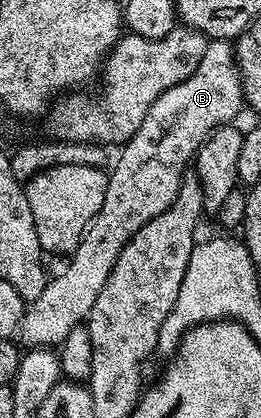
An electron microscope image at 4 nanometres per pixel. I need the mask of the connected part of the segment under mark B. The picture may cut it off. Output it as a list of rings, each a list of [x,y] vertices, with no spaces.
[[[213,40],[208,43],[205,50],[205,58],[201,58],[201,66],[185,78],[177,86],[165,90],[153,106],[149,106],[149,114],[145,114],[145,122],[137,126],[137,130],[122,145],[120,154],[114,161],[107,177],[107,189],[105,190],[105,202],[101,202],[101,210],[97,210],[91,224],[79,237],[79,244],[74,252],[70,253],[67,269],[60,276],[52,275],[48,279],[45,290],[41,290],[41,298],[30,301],[26,305],[23,317],[19,323],[18,339],[27,343],[28,349],[51,348],[59,346],[74,327],[82,325],[87,315],[93,310],[93,302],[97,302],[97,294],[101,294],[101,286],[105,286],[105,278],[113,270],[117,262],[117,254],[161,210],[165,210],[177,198],[177,186],[181,182],[184,172],[188,171],[189,165],[195,159],[208,134],[223,124],[232,123],[239,111],[244,111],[245,101],[243,99],[243,78],[239,74],[239,66],[235,62],[235,50],[230,40]]]

